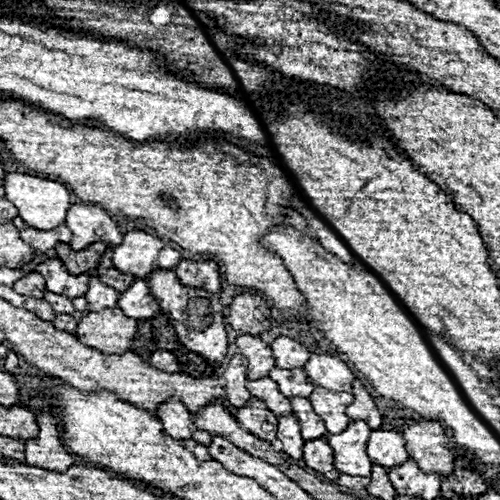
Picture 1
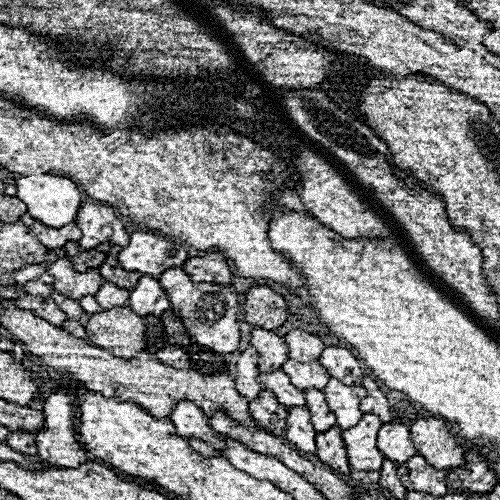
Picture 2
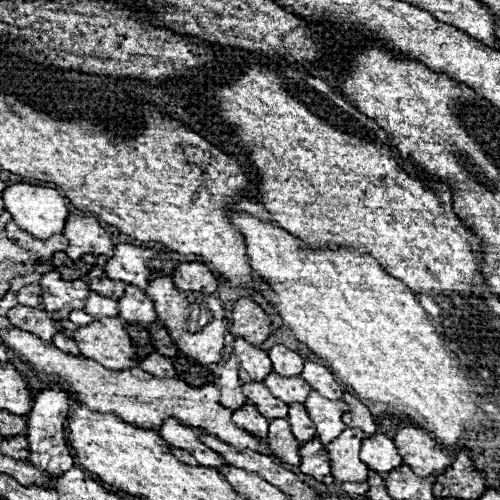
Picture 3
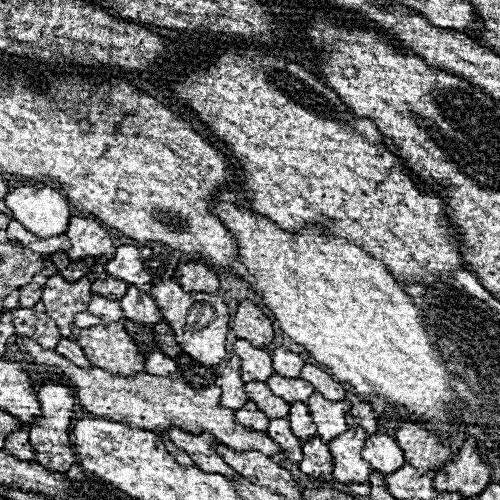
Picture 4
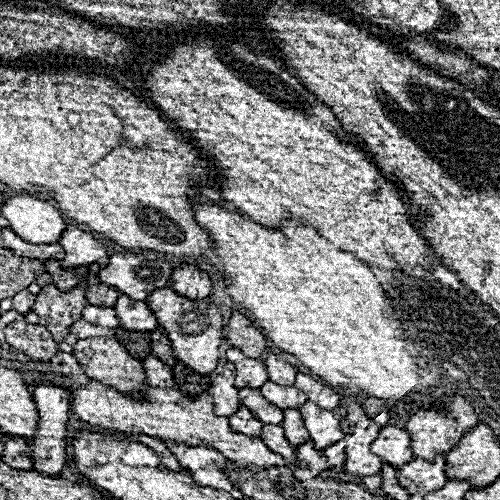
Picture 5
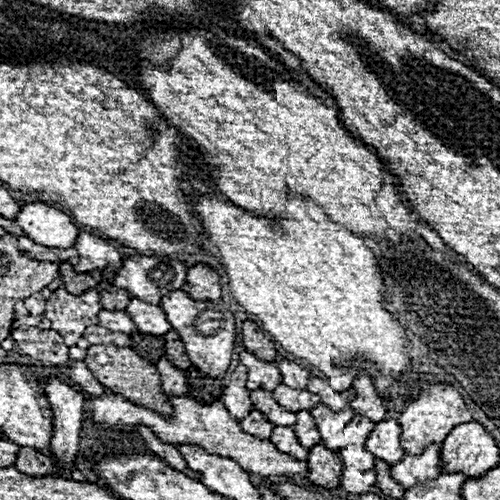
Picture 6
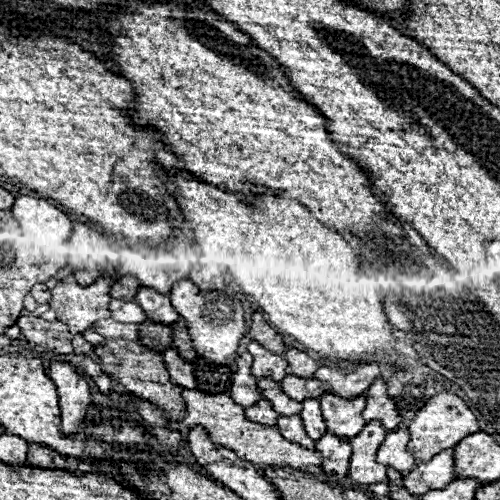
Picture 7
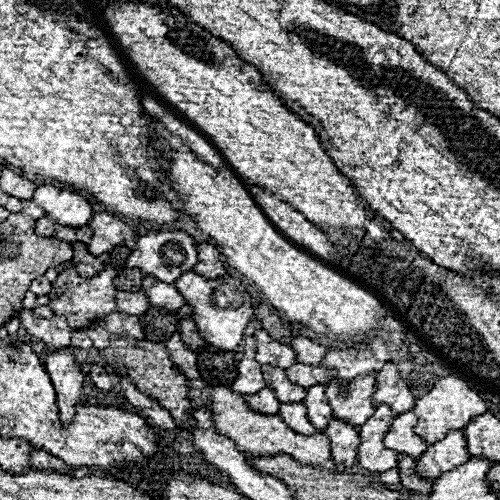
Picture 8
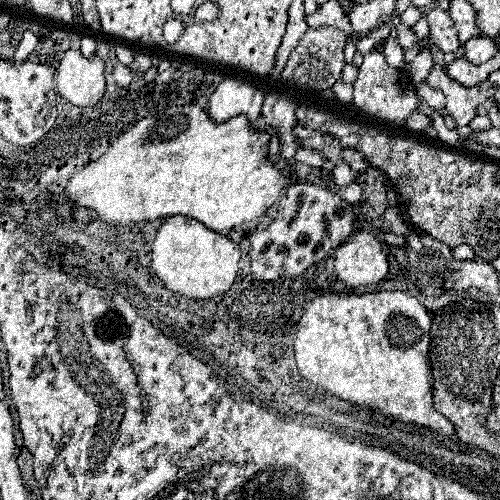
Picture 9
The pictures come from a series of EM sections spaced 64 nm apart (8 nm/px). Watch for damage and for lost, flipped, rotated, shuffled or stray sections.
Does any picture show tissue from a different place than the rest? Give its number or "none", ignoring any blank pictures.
9

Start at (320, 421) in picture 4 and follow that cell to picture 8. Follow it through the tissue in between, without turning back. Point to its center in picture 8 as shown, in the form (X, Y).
(352, 401)

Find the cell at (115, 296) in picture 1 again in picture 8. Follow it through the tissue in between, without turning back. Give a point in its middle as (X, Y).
(133, 303)

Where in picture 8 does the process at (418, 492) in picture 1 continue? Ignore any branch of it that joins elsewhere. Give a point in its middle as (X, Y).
(446, 456)

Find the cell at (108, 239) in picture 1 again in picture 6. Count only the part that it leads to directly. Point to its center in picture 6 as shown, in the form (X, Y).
(95, 253)

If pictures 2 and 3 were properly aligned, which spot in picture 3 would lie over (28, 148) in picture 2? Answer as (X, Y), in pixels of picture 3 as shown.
(32, 151)

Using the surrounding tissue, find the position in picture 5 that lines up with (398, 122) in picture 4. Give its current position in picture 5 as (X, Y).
(390, 129)

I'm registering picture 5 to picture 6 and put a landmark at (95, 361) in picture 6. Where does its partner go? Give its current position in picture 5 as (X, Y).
(85, 358)

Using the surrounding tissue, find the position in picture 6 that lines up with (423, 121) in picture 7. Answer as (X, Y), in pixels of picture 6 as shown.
(428, 111)

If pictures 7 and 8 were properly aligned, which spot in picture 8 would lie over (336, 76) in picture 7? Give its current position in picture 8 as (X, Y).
(334, 86)

